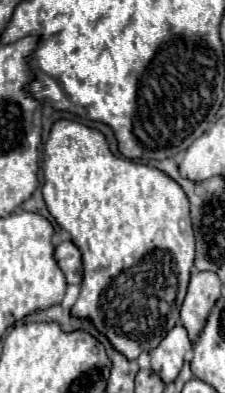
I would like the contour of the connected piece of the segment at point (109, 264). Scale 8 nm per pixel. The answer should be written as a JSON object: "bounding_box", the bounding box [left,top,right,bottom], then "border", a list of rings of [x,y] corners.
{"bounding_box":[42,118,194,360],"border":[[[62,118],[52,124],[44,146],[42,194],[50,214],[82,250],[84,280],[72,314],[92,318],[92,324],[130,360],[144,350],[154,350],[162,334],[180,318],[182,298],[194,266],[194,230],[182,186],[156,166],[116,156],[98,128]]]}

